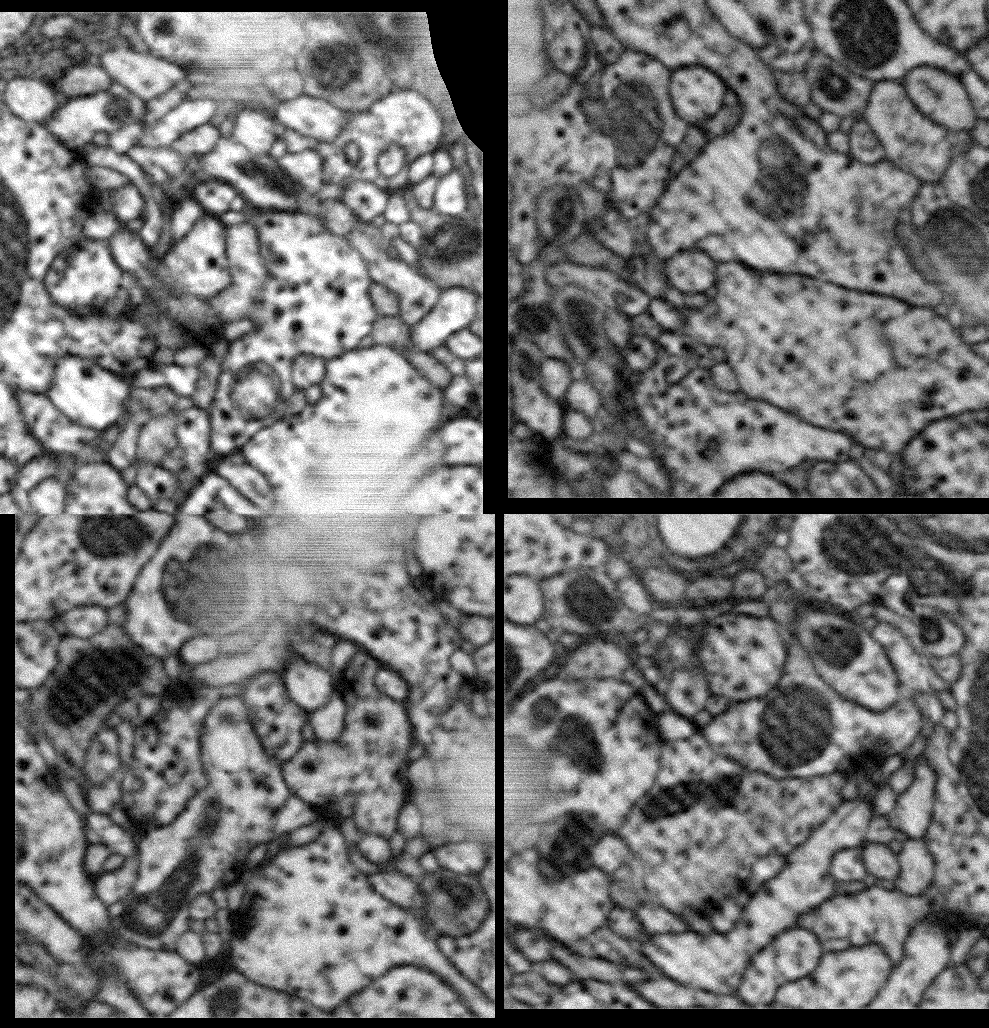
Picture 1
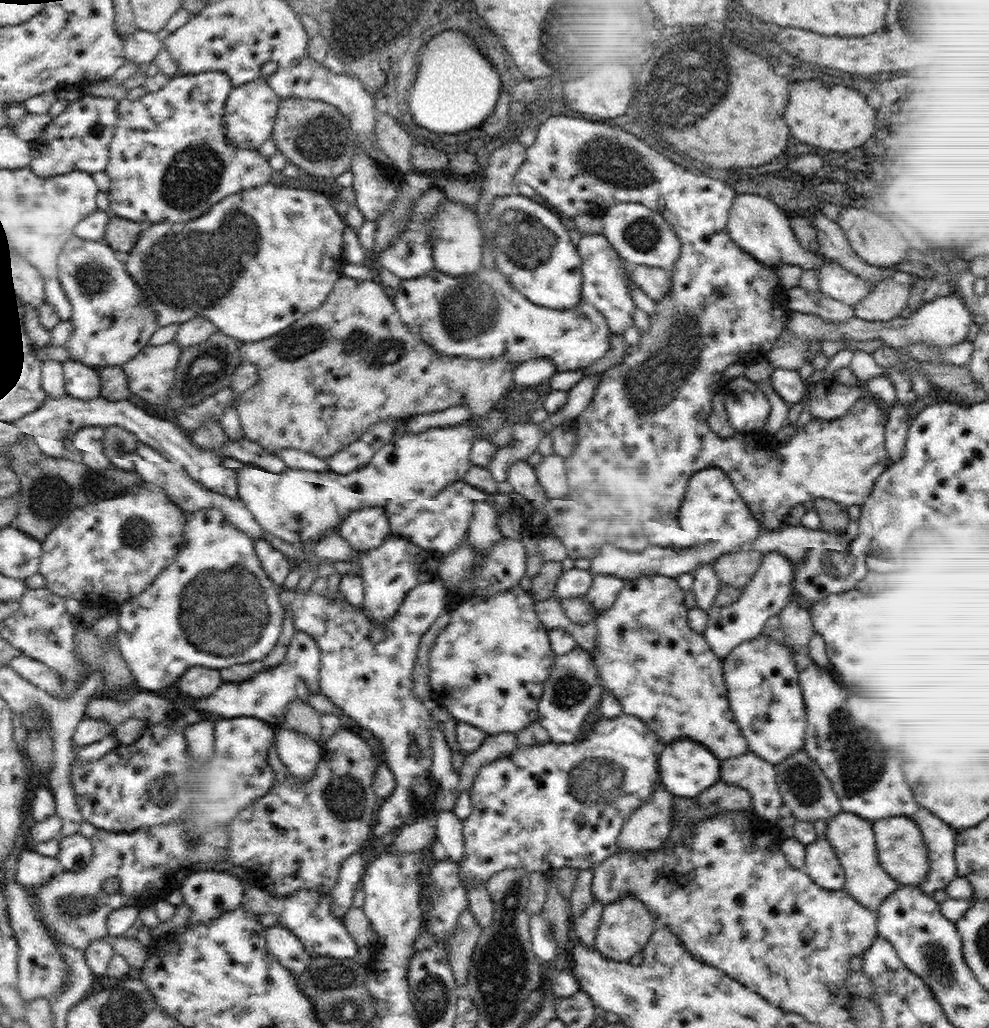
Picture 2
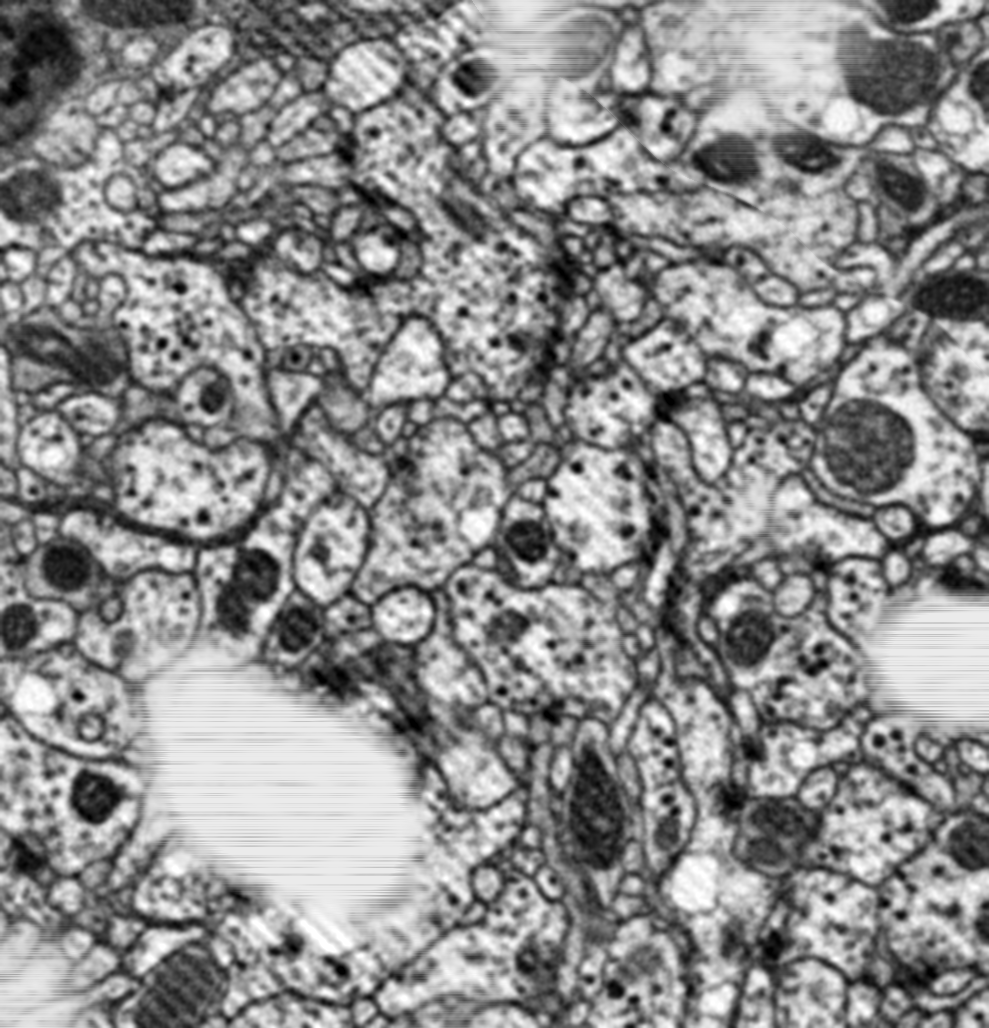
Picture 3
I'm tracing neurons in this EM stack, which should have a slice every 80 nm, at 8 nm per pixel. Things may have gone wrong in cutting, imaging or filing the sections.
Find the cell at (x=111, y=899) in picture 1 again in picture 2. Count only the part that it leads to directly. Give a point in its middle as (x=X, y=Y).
(x=33, y=869)

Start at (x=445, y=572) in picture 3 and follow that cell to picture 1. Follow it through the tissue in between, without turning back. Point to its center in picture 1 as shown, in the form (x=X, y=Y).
(x=838, y=226)

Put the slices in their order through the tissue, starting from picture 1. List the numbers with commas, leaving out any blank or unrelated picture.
1, 2, 3

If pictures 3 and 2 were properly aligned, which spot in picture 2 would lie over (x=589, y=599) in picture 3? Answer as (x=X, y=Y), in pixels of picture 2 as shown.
(x=505, y=753)

